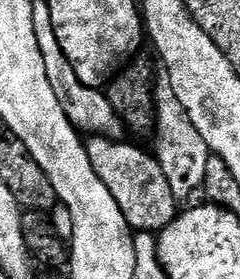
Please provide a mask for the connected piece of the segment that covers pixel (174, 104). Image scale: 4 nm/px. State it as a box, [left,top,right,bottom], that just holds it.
[154,73,211,202]

